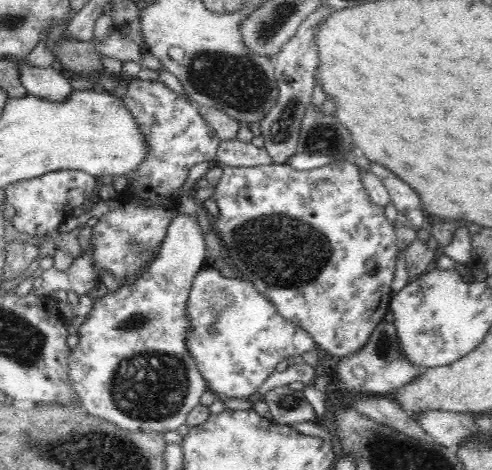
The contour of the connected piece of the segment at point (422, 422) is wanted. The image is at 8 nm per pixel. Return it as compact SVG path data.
M422 410L410 414L436 443L447 448L455 448L456 444L464 442L470 434L476 434L472 413L450 412L449 410Z

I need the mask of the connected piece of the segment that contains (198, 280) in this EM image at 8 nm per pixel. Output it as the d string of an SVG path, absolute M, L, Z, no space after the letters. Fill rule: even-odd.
M212 266L198 271L193 280L188 299L188 319L192 332L188 336L188 351L206 379L207 391L221 399L251 400L264 385L265 380L276 370L276 366L292 356L303 356L315 349L312 337L300 325L289 322L278 309L250 281L222 276Z

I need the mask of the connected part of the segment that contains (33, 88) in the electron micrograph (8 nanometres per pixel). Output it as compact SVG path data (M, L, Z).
M26 61L19 63L20 80L28 95L64 102L72 94L72 86L65 72L53 67L38 67Z

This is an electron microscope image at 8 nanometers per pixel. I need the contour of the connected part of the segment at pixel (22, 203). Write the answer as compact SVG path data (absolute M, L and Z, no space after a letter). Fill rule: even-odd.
M61 170L8 184L2 191L1 198L15 208L11 222L18 232L43 237L48 232L58 229L60 224L72 215L74 208L84 208L84 204L91 203L93 200L90 196L97 187L99 186L96 178L88 173Z

